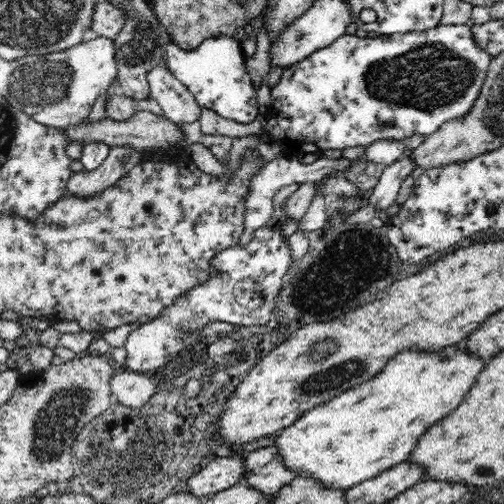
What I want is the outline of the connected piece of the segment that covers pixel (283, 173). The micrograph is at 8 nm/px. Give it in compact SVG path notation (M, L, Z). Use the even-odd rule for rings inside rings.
M324 156L318 158L310 164L298 162L298 160L290 160L290 158L277 158L268 161L260 168L259 172L249 181L248 194L244 200L244 230L242 234L241 244L250 242L254 231L258 231L264 226L274 214L274 196L276 193L291 184L297 183L312 183L316 184L322 181L325 177L329 177L338 168L346 168L348 164L352 164L352 160L345 157L332 159Z

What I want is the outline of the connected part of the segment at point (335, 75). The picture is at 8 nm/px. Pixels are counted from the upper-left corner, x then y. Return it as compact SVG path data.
M442 24L425 31L410 31L404 34L381 35L376 37L358 37L346 33L340 38L334 39L330 46L314 51L308 58L300 62L291 64L282 74L277 85L271 87L271 106L266 115L264 126L264 138L272 139L278 143L294 145L300 149L302 154L325 152L326 150L343 150L350 147L372 146L374 142L380 140L402 141L416 134L425 138L437 132L446 122L450 120L464 120L466 115L473 110L473 104L481 93L482 85L487 77L490 61L494 58L488 54L474 38L474 33L466 24Z

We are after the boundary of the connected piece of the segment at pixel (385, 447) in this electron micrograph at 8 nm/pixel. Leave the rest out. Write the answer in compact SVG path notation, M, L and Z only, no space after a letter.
M448 346L442 352L400 352L374 378L307 410L294 424L280 429L273 438L278 459L294 472L294 476L314 479L324 489L346 490L374 478L406 461L422 432L462 403L462 398L476 382L476 376L486 361L470 356L456 346Z

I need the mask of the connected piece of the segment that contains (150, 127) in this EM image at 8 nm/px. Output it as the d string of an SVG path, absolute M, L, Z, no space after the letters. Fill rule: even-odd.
M138 112L132 115L132 118L126 122L117 122L114 119L105 119L88 125L88 122L82 122L80 126L76 128L68 128L65 130L68 137L73 141L82 141L87 144L105 144L107 147L114 146L128 146L133 150L138 150L140 152L149 151L151 149L158 149L163 147L176 147L177 143L185 141L185 134L181 130L181 126L174 121L166 119L166 116L152 114L152 112Z

